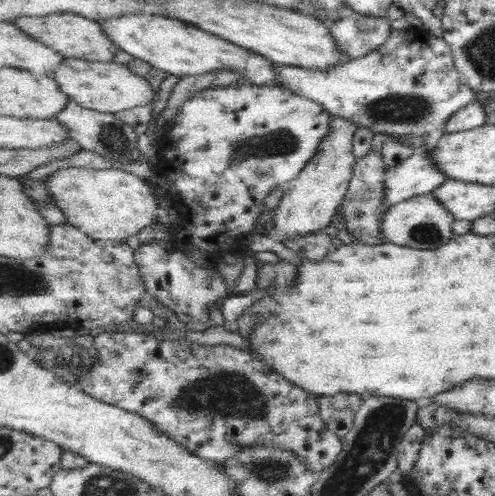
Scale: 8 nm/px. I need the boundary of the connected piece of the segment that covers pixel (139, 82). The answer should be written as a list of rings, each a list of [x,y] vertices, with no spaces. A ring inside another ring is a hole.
[[[66,57],[63,64],[51,72],[61,85],[61,91],[69,95],[85,109],[101,113],[117,114],[136,107],[148,106],[157,100],[157,89],[146,77],[129,69],[129,65],[119,62],[101,62]]]

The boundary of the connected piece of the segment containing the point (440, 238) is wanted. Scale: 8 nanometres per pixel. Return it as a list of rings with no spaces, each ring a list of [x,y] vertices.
[[[432,193],[419,195],[412,199],[389,206],[385,210],[381,233],[389,242],[405,247],[437,250],[444,244],[449,244],[454,237],[453,224],[457,222],[455,215],[449,213],[445,203],[437,199]]]

